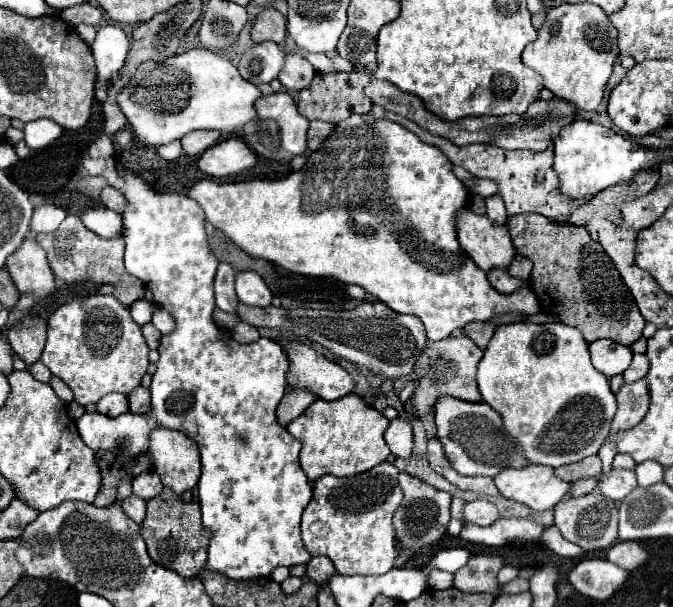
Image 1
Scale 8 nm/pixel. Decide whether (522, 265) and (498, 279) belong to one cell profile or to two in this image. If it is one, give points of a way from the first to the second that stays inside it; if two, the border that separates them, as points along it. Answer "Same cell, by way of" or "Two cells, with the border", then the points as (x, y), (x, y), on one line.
Two cells, with the border (507, 270), (510, 276), (516, 277), (518, 280), (523, 280), (526, 284)

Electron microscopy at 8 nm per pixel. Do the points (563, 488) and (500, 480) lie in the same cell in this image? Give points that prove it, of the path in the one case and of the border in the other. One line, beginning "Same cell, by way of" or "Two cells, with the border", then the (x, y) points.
Same cell, by way of (526, 487)

